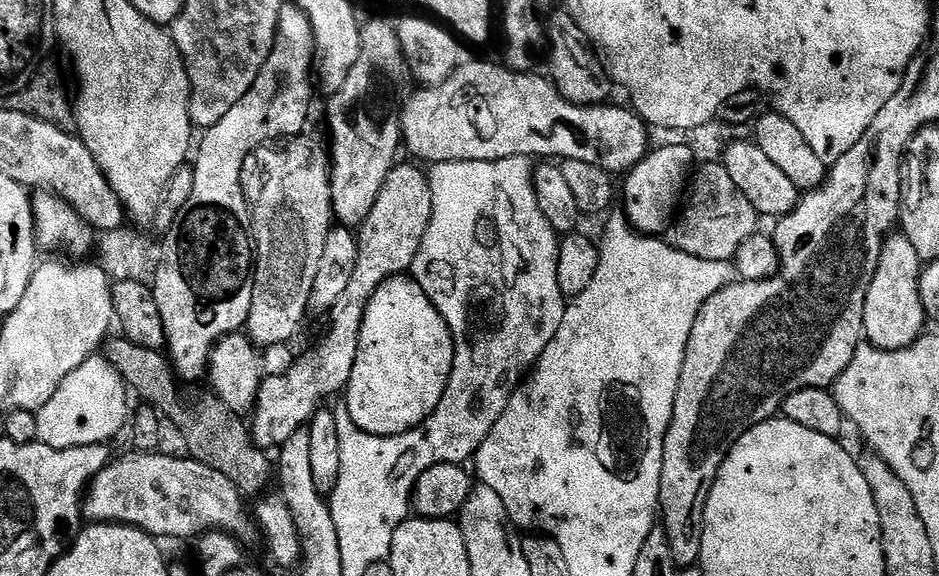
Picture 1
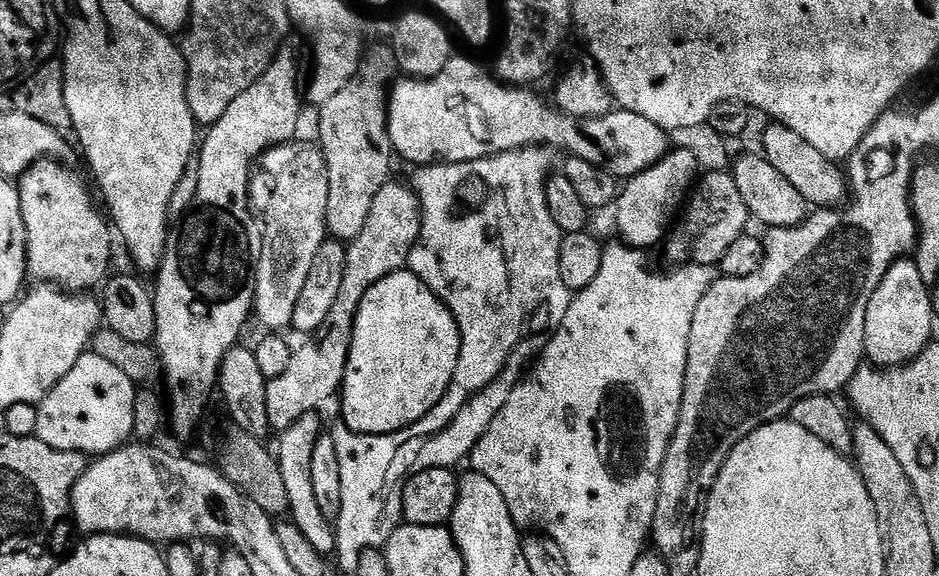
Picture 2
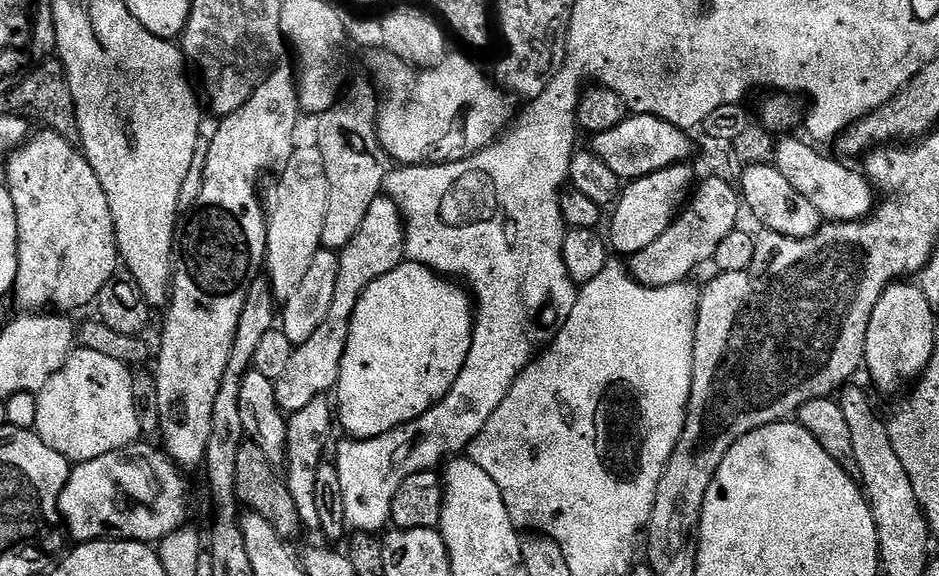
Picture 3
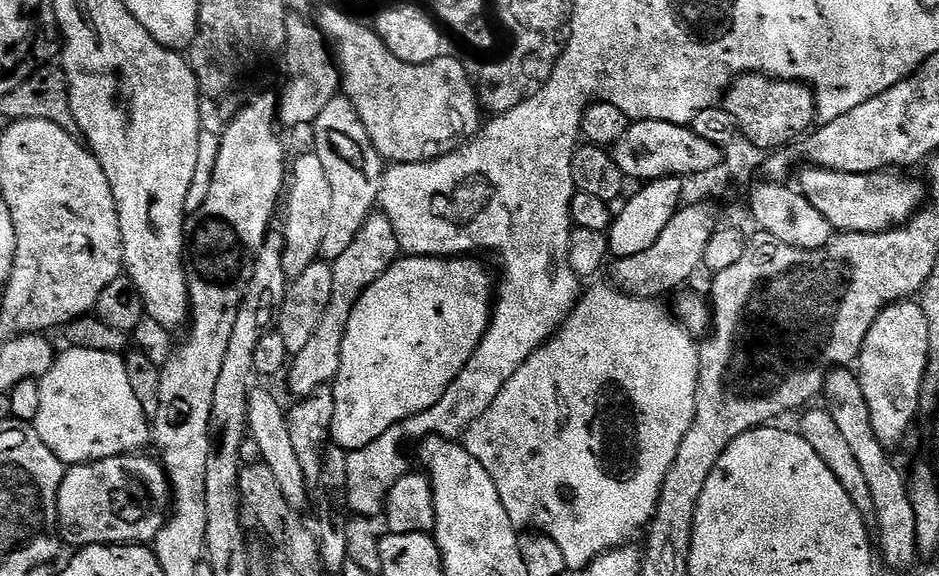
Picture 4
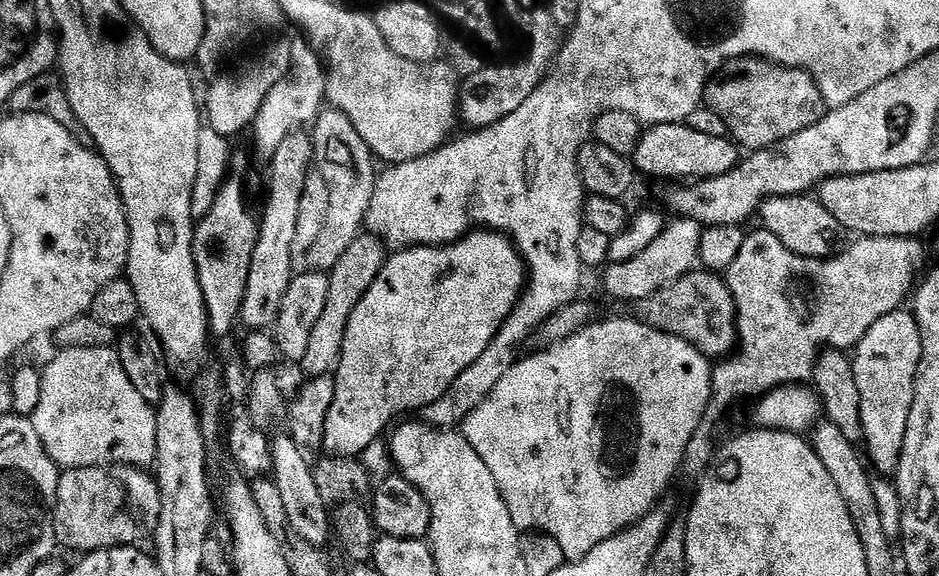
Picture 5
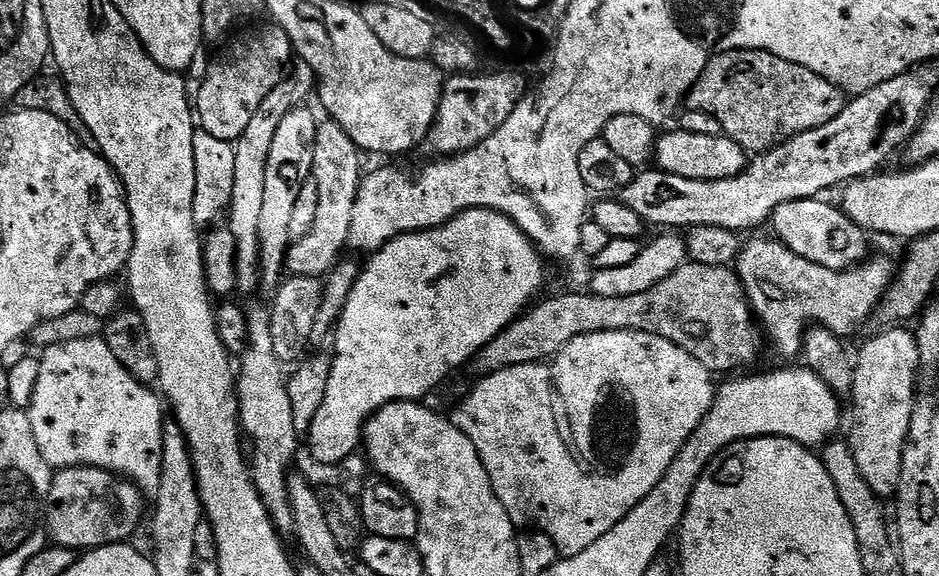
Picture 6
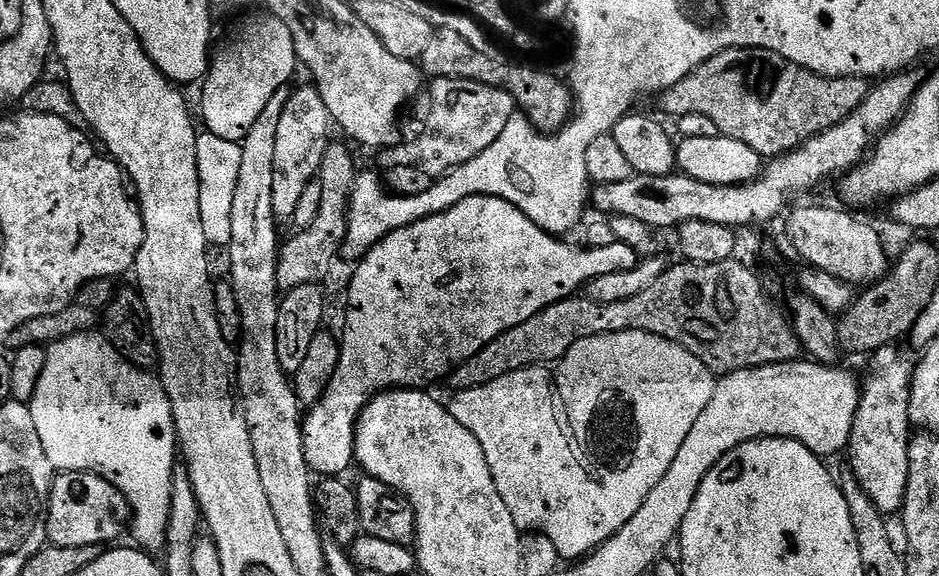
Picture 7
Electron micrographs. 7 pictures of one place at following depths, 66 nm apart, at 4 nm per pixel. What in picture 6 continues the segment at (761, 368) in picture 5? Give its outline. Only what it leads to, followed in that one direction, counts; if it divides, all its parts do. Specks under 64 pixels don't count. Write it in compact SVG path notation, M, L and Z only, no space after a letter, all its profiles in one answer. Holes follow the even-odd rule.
M779 239L752 240L740 249L740 259L736 261L734 268L740 280L744 284L744 293L748 295L748 302L752 305L752 311L762 325L763 335L767 343L780 356L785 356L785 361L792 360L801 355L804 347L804 334L813 325L829 328L835 336L848 338L859 324L864 324L875 313L880 300L886 294L886 290L892 285L897 265L891 264L884 256L873 255L865 259L854 268L844 268L842 271L826 270L826 266L818 266L790 250Z

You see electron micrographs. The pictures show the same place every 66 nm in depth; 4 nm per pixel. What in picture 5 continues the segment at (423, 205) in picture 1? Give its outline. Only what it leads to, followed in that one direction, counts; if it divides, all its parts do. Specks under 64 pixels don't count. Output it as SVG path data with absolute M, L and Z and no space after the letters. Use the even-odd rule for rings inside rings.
M361 234L358 238L354 238L354 242L350 242L346 254L342 254L342 258L338 258L331 272L327 273L326 307L318 317L318 322L314 326L314 334L310 334L310 346L306 346L306 354L302 361L305 377L324 376L335 369L340 358L346 326L350 322L350 314L354 306L358 306L366 290L370 290L374 278L378 278L378 274L384 269L385 259L384 241L379 236Z

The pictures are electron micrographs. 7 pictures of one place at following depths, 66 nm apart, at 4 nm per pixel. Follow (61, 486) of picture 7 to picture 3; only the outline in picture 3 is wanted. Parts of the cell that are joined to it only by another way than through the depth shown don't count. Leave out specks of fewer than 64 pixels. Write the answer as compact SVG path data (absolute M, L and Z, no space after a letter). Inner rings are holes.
M144 443L129 444L126 448L107 452L93 460L79 461L69 471L68 481L60 492L58 516L66 532L68 527L73 541L139 540L142 544L151 545L163 540L187 521L184 519L188 516L188 492L180 477L181 469L173 464L167 452Z

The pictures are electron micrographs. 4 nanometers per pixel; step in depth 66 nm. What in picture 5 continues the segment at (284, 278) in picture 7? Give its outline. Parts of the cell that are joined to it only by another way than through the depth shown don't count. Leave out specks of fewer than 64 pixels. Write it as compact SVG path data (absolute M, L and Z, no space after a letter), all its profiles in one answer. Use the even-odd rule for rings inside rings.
M335 110L325 111L316 117L310 135L315 167L330 190L330 210L326 210L326 222L322 222L322 234L314 238L310 250L306 253L306 260L309 269L327 274L338 262L338 258L346 254L350 242L354 242L354 238L362 234L370 198L374 194L378 164L366 142L362 142L362 134L354 130L354 122L350 122L346 114Z

